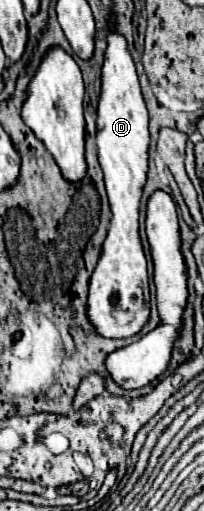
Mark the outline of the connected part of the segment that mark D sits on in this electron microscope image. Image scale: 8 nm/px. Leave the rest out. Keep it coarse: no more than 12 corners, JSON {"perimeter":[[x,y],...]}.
{"perimeter":[[112,32],[98,102],[98,160],[112,208],[88,318],[138,334],[150,306],[138,234],[148,110]]}

